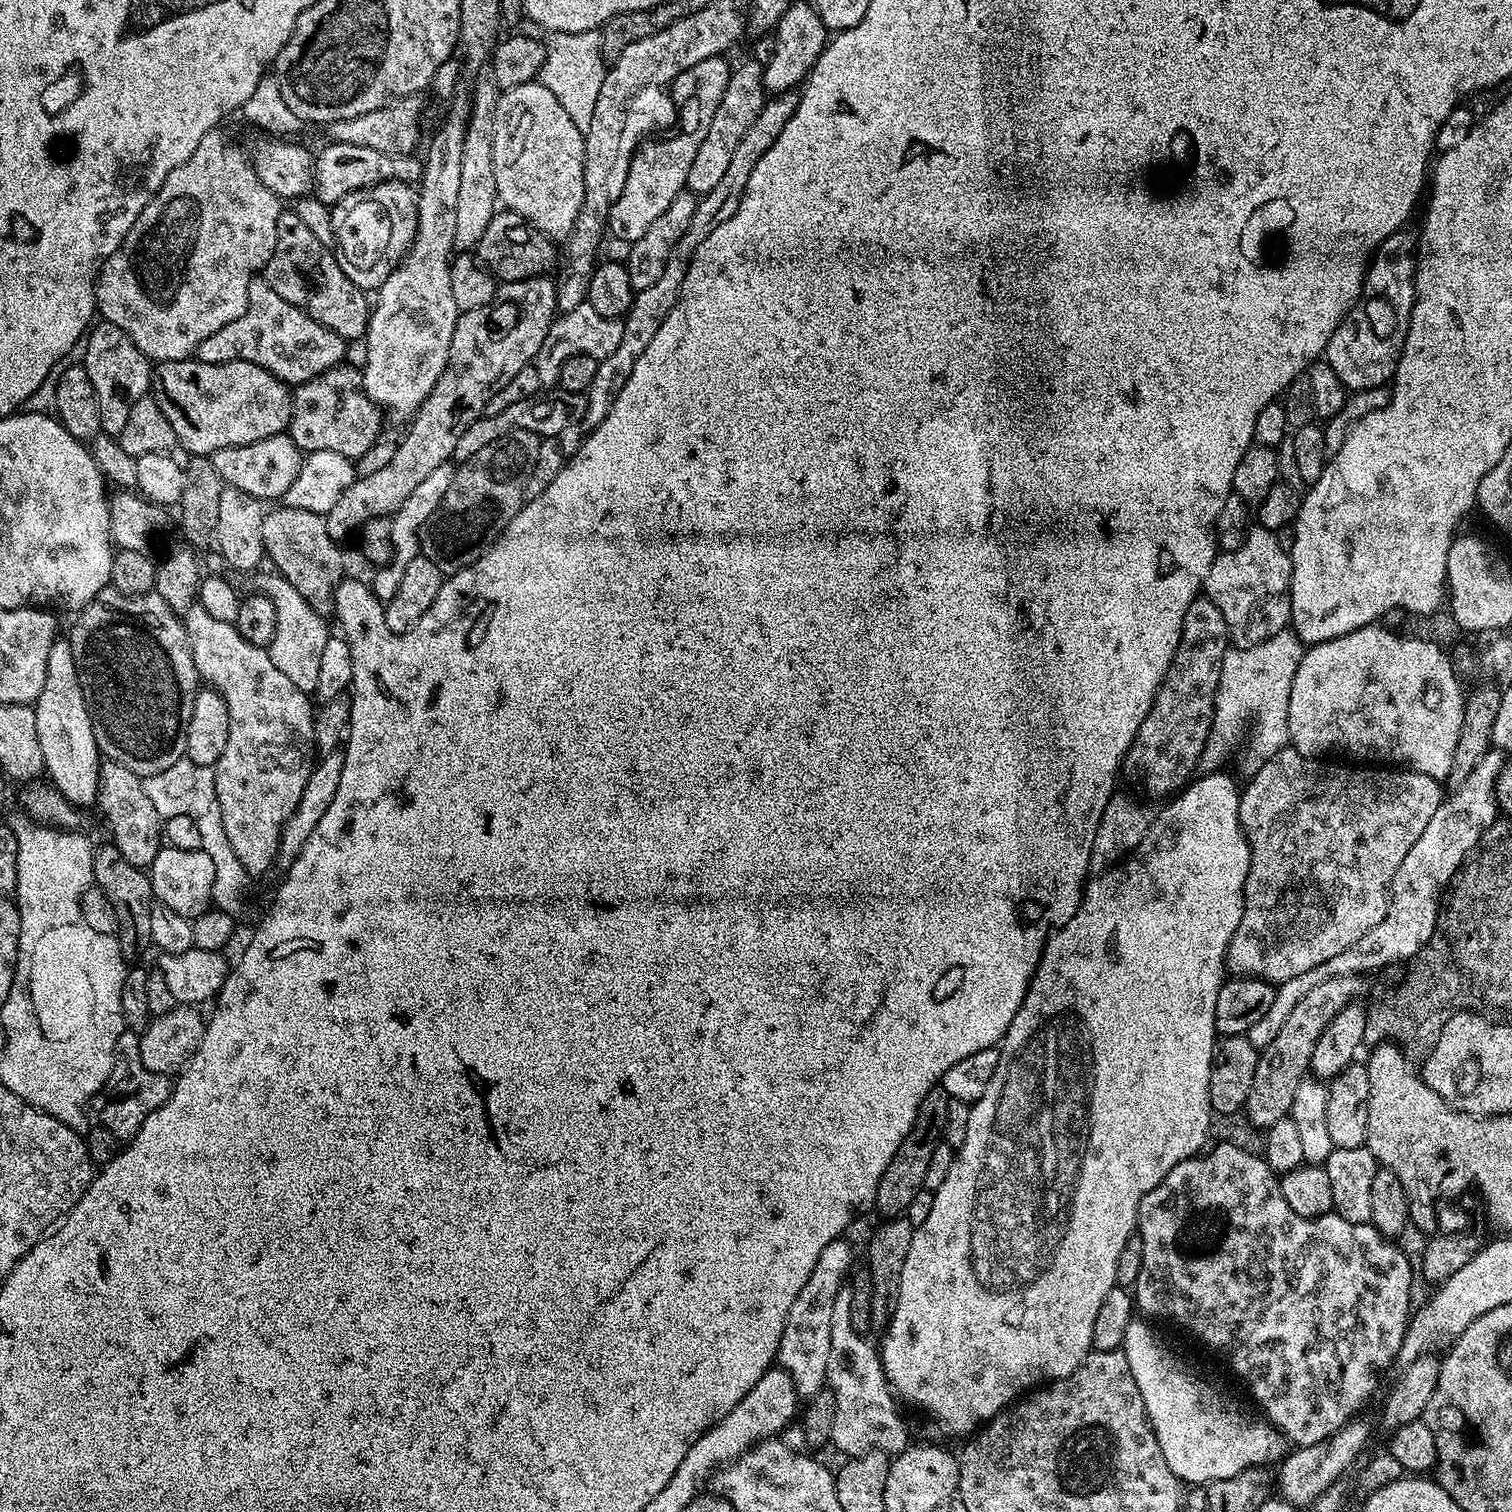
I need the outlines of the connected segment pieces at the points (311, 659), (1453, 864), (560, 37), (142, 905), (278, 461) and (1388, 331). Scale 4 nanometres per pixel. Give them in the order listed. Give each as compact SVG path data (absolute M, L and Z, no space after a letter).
M271 575L258 577L254 588L274 602L274 611L278 614L278 630L274 630L270 645L272 661L278 670L282 670L282 674L286 674L286 678L290 678L290 682L294 682L294 686L306 693L315 693L322 649L326 647L330 635L329 621L314 611L310 602L306 602L306 598L302 598L302 594L298 594L298 590L294 590L294 586L290 586L284 576Z
M1490 750L1482 754L1478 766L1470 770L1470 775L1462 786L1449 791L1441 799L1438 810L1434 810L1434 818L1430 818L1426 830L1422 830L1422 841L1444 840L1444 872L1445 877L1456 875L1460 865L1468 858L1469 852L1481 843L1480 835L1495 822L1498 817L1496 802L1496 779L1506 763L1505 753L1499 750Z
M580 31L576 34L569 32L553 33L547 41L547 56L539 72L538 80L542 83L556 98L561 106L566 110L574 126L582 134L590 130L591 119L594 114L594 105L598 100L598 94L601 93L602 82L605 81L606 66L603 65L602 57L602 36L599 31Z
M106 842L100 849L92 852L92 879L95 887L100 888L110 898L118 914L118 926L115 937L120 942L120 949L125 961L136 962L147 948L153 947L150 938L150 910L154 903L152 878L145 869L126 862L120 850L112 842Z
M281 434L262 438L253 444L226 446L213 452L210 459L214 470L227 487L237 488L254 498L271 502L271 500L279 501L286 494L286 490L294 486L294 478L298 478L298 470L302 466L304 456L291 436Z
M1415 231L1390 234L1376 249L1366 268L1364 290L1356 305L1334 330L1326 349L1326 361L1352 392L1382 388L1396 374L1396 363L1404 349L1412 303L1416 300L1418 236Z

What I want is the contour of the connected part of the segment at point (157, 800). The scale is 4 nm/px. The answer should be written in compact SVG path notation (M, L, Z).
M183 759L170 766L162 774L147 776L143 779L144 790L156 808L161 819L185 814L197 823L202 833L201 851L209 854L214 865L214 890L212 902L224 912L237 913L242 900L248 875L238 856L231 849L230 840L222 824L221 806L216 792L216 774L211 765L198 764L190 759Z

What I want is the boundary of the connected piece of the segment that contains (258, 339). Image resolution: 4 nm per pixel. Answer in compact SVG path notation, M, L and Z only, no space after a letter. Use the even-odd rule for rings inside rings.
M253 278L248 291L246 314L242 318L234 318L222 330L210 334L206 342L197 346L195 359L207 364L221 364L245 360L267 368L270 374L278 377L283 384L299 386L326 370L345 363L344 348L346 341L328 328L324 328L314 318L310 318L286 298L278 298L274 290L263 278Z

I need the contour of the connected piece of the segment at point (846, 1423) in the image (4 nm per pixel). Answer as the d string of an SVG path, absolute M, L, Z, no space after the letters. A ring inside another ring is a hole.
M846 1298L836 1300L834 1314L830 1318L830 1358L826 1358L826 1384L837 1402L830 1444L832 1448L836 1447L838 1451L845 1452L843 1455L848 1458L860 1456L863 1452L875 1448L880 1452L895 1454L908 1447L910 1443L908 1428L904 1425L903 1418L896 1413L897 1401L889 1389L877 1345L867 1344L868 1342L865 1337L857 1334L854 1326L850 1326L850 1302Z

